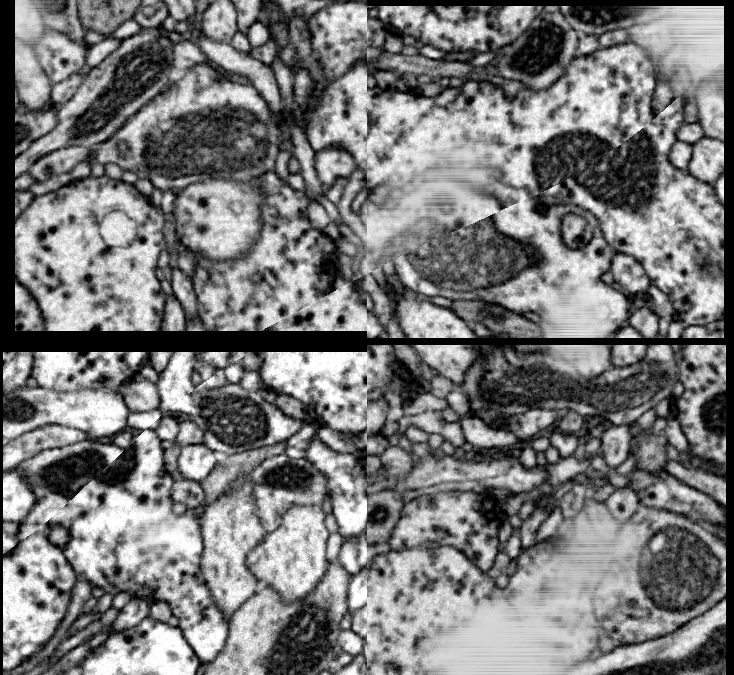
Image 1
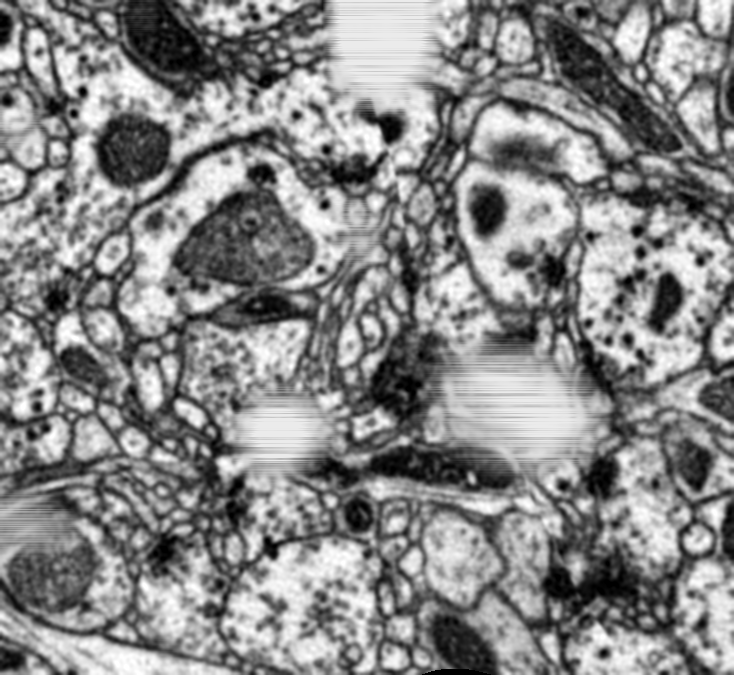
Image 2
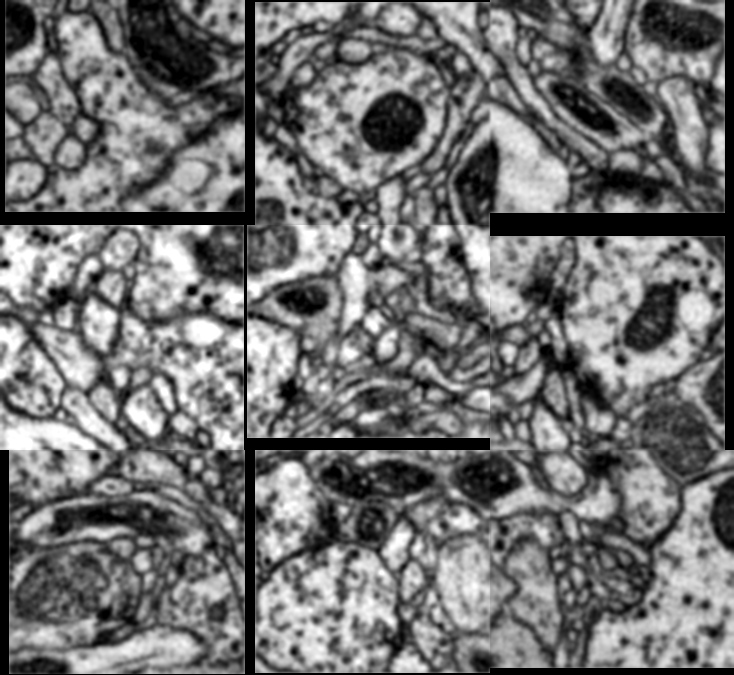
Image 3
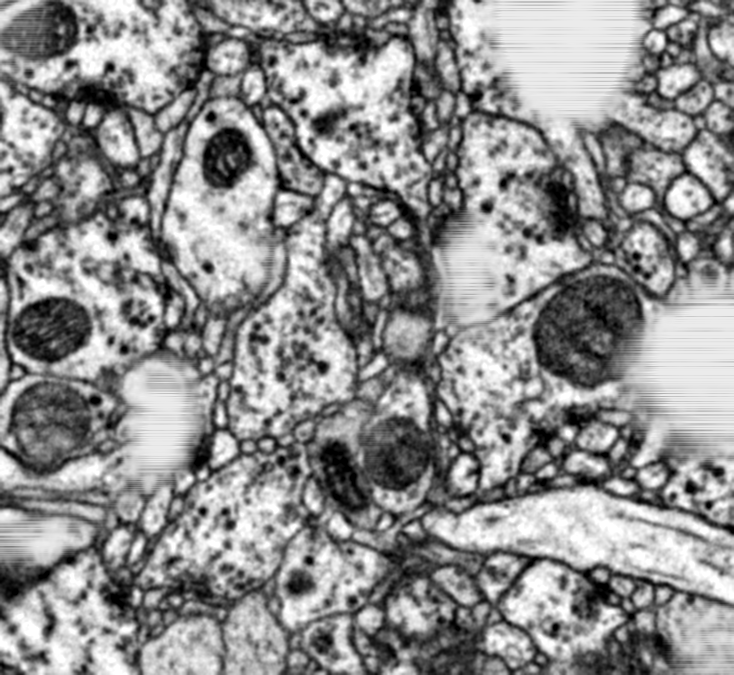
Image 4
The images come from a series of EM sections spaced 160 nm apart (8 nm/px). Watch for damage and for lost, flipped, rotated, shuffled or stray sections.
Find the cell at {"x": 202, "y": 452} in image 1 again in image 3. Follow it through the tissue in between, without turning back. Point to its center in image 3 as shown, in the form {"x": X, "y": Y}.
{"x": 565, "y": 477}

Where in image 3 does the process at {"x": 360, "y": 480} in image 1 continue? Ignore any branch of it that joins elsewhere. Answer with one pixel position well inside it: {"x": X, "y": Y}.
{"x": 396, "y": 553}

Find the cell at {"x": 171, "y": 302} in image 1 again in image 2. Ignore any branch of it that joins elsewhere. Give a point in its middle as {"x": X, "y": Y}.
{"x": 562, "y": 356}

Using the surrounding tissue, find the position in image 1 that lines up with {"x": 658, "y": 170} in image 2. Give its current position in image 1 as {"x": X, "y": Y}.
{"x": 79, "y": 162}

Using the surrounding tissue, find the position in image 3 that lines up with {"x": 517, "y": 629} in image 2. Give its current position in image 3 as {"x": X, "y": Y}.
{"x": 521, "y": 632}

